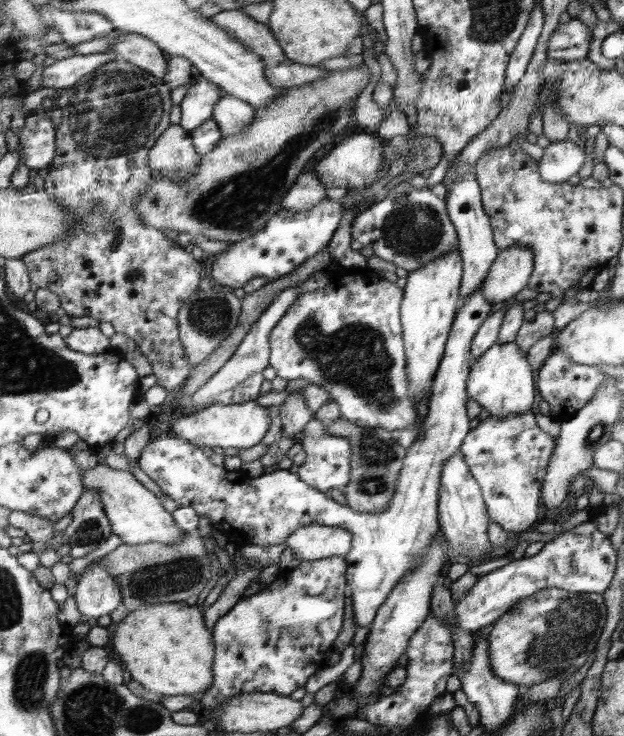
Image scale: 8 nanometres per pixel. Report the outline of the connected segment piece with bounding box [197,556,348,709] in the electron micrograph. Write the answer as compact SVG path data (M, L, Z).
M332 556L319 560L304 560L297 568L286 570L281 573L270 585L263 587L263 590L258 591L250 597L244 596L240 599L222 618L215 622L215 625L210 629L214 632L215 642L215 662L214 662L214 684L207 692L198 700L198 706L202 708L212 709L228 700L230 697L235 697L237 694L246 694L254 692L276 693L281 695L291 695L294 690L304 687L306 681L312 674L318 672L319 669L329 667L326 652L332 650L332 644L336 642L340 630L342 630L342 618L344 618L344 590L346 590L346 580L348 564L342 556Z

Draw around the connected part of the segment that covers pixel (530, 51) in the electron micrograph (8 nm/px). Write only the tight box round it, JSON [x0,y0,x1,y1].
[506,4,546,86]

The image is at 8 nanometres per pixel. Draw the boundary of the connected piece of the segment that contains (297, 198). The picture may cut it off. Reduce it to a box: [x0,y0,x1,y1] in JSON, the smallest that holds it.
[283,173,327,210]

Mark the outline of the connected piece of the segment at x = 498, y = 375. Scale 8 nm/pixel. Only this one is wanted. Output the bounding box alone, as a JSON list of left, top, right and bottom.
[468,342,534,418]

